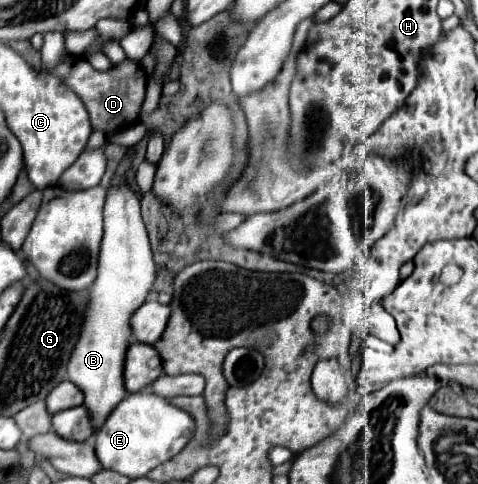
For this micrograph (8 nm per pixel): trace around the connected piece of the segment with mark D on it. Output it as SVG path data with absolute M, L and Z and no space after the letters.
M69 56L63 64L59 64L55 70L51 70L51 74L59 76L83 100L83 104L91 116L91 126L95 130L111 132L117 128L125 128L139 118L141 104L145 100L147 76L137 62L125 60L107 72L97 72L85 58Z

